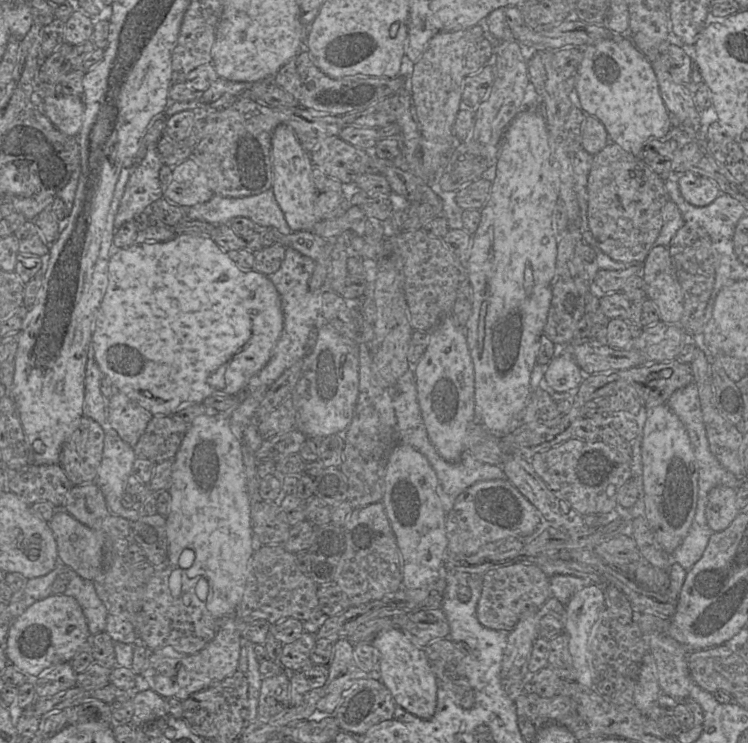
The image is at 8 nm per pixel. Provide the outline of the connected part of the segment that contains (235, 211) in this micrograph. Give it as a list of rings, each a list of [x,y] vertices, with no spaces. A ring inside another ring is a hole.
[[[272,189],[244,197],[213,195],[207,202],[185,209],[185,218],[212,225],[229,224],[236,217],[246,217],[260,229],[274,227],[282,234],[292,233]]]

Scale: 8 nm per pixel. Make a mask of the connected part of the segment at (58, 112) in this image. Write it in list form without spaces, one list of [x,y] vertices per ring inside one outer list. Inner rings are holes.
[[[63,95],[47,97],[43,102],[43,113],[59,131],[76,137],[83,122],[83,98]]]

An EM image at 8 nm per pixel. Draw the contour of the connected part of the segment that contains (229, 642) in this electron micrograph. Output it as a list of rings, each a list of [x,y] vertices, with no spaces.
[[[230,615],[218,621],[218,630],[213,640],[195,654],[180,653],[170,646],[150,651],[145,669],[139,676],[140,687],[148,687],[163,698],[186,700],[193,693],[224,680],[238,670],[240,636],[234,615]]]

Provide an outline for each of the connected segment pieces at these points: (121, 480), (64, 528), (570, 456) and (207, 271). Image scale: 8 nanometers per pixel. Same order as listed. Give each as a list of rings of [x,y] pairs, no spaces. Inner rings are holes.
[[[113,428],[104,430],[104,433],[102,460],[95,483],[104,495],[110,514],[135,522],[141,517],[139,512],[126,509],[121,504],[125,484],[136,459],[134,448],[124,442]]]
[[[64,507],[56,508],[56,512],[48,523],[56,539],[58,558],[82,578],[94,581],[102,573],[105,533],[82,524]]]
[[[573,437],[533,455],[529,463],[548,488],[582,516],[607,514],[617,505],[618,490],[631,478],[631,454],[619,451],[601,439],[584,441]]]
[[[180,234],[175,238],[166,241],[166,242],[136,242],[132,246],[123,248],[123,249],[114,249],[108,263],[108,275],[107,275],[107,284],[105,286],[103,295],[101,297],[94,331],[92,335],[92,349],[94,353],[94,358],[99,366],[102,374],[108,377],[113,384],[117,387],[118,391],[124,393],[132,401],[140,405],[141,407],[148,410],[152,415],[157,416],[168,416],[173,415],[177,410],[193,405],[196,403],[203,402],[203,400],[211,395],[215,394],[238,394],[240,393],[250,377],[255,374],[269,359],[271,351],[279,338],[281,331],[283,329],[283,312],[281,298],[276,290],[274,284],[271,282],[268,276],[265,276],[254,270],[243,270],[241,269],[234,261],[230,260],[226,252],[224,252],[210,237],[200,236],[200,235],[190,235],[190,234]]]

